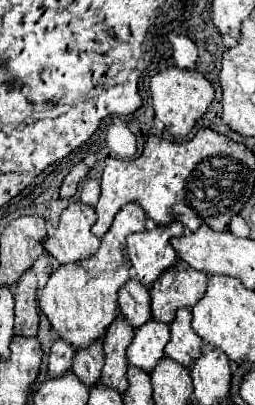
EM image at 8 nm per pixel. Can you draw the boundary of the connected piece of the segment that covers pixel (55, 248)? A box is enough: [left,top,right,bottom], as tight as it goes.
[44,202,100,264]

